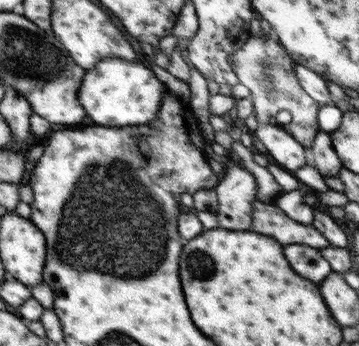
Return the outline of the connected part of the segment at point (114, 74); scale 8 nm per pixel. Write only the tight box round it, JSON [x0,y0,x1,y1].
[78,58,164,128]

